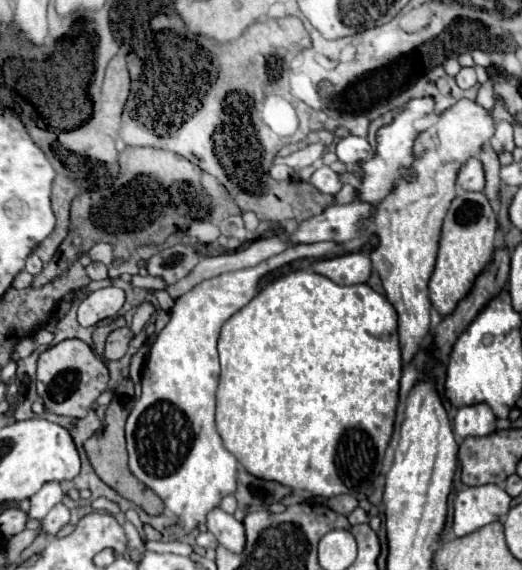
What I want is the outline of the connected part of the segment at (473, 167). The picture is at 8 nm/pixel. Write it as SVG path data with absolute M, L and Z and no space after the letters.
M469 159L463 165L463 169L459 171L459 177L457 177L457 185L463 187L465 191L483 191L485 173L483 173L483 165L479 159Z

